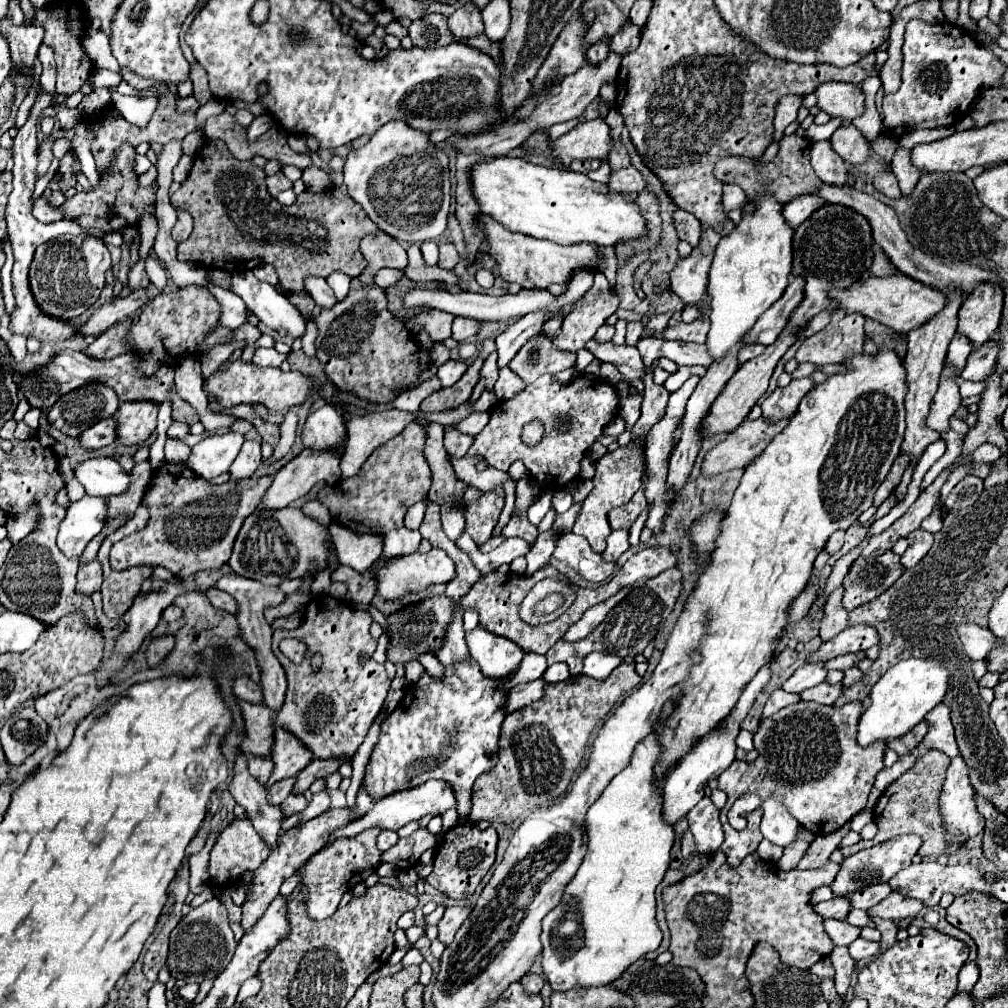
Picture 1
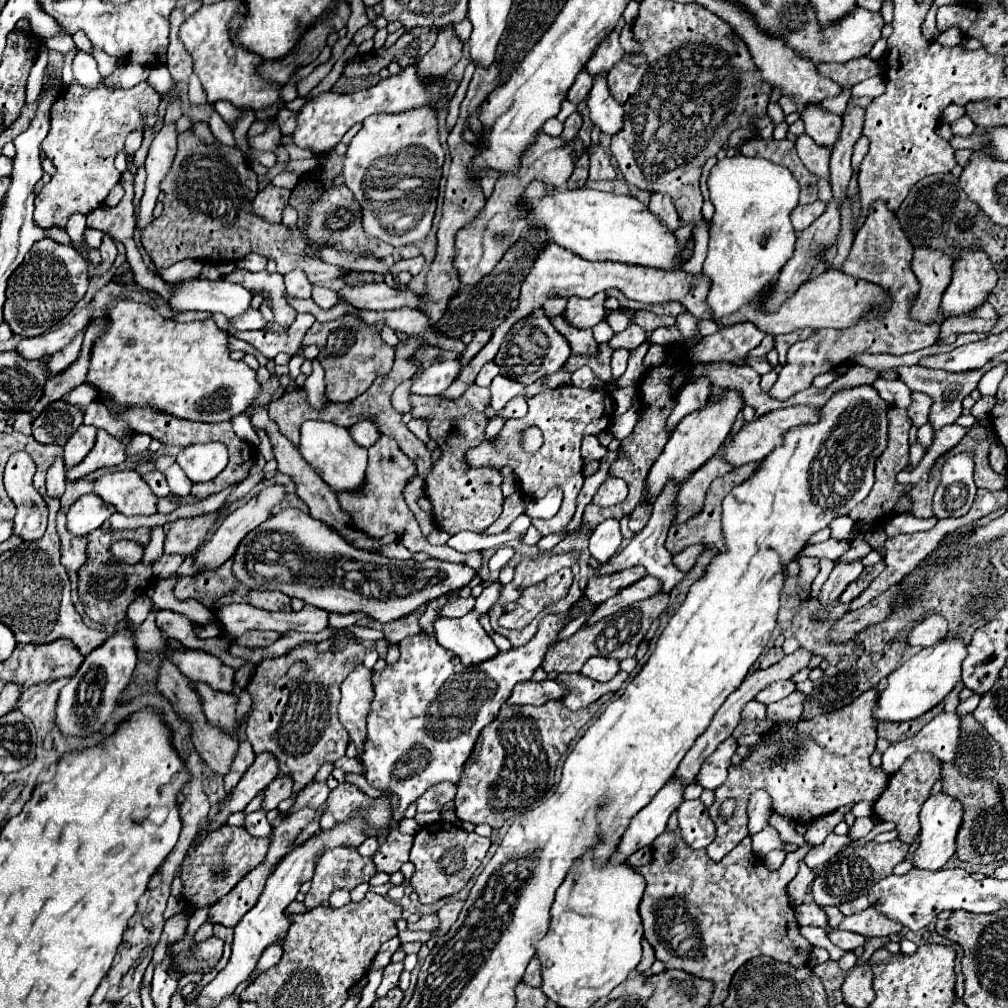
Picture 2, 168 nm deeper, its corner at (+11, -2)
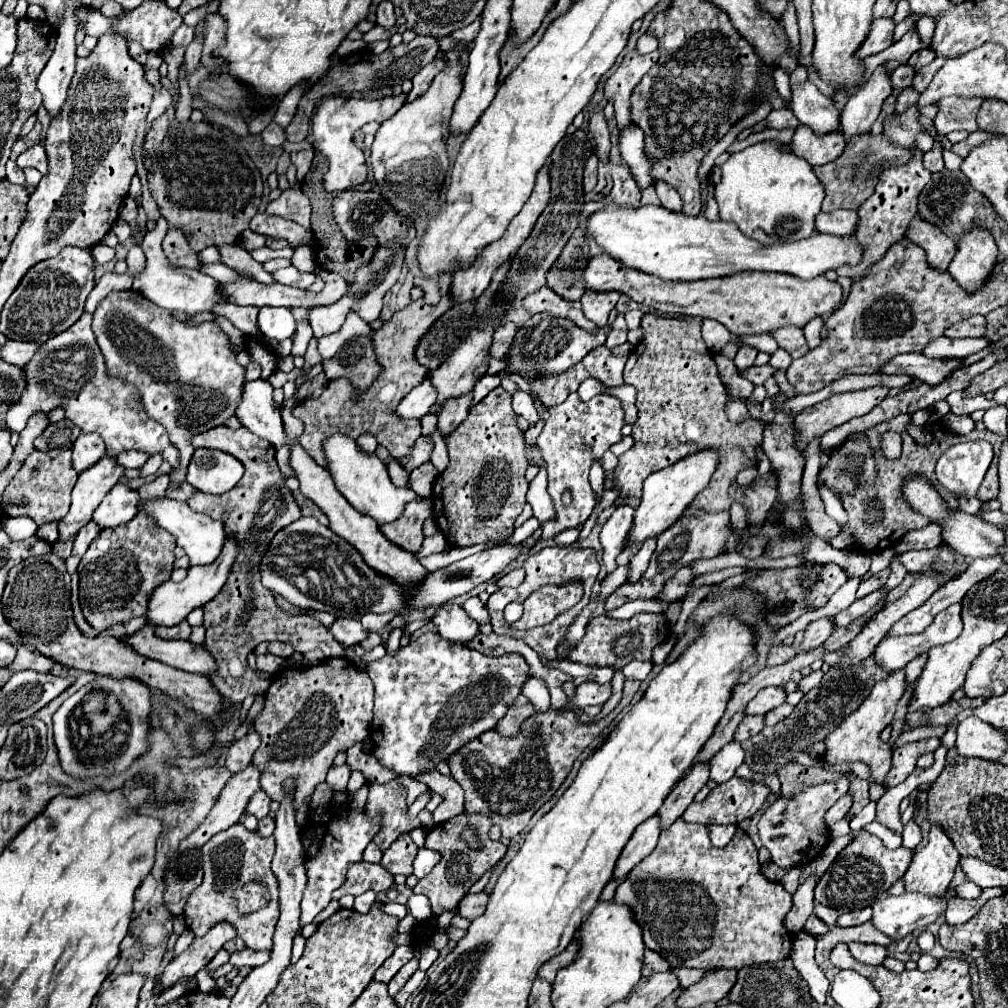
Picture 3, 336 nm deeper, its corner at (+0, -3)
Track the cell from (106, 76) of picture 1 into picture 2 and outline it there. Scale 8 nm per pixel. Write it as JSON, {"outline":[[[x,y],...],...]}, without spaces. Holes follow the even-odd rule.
{"outline":[[[125,63],[123,67],[117,67],[109,77],[107,77],[107,85],[113,87],[113,85],[119,85],[123,89],[129,89],[141,81],[147,81],[147,75],[149,75],[149,67],[141,67],[141,65],[131,65],[131,63]]]}

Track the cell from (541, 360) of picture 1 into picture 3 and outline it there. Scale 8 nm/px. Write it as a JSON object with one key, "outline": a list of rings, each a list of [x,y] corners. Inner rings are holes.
{"outline":[[[614,308],[609,315],[608,324],[610,326],[598,326],[596,332],[588,332],[588,330],[576,326],[572,320],[554,318],[548,314],[536,314],[518,330],[512,352],[506,358],[506,364],[512,372],[522,374],[526,380],[532,380],[532,376],[540,376],[540,374],[546,376],[548,372],[564,372],[572,364],[578,364],[588,352],[592,352],[594,348],[598,348],[606,342],[606,336],[608,336],[606,328],[612,328],[617,315],[618,311]]]}

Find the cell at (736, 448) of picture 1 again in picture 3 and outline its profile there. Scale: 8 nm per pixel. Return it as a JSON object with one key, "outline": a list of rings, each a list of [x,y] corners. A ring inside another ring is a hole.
{"outline":[[[872,386],[858,392],[842,392],[826,398],[820,404],[814,404],[806,408],[796,420],[796,432],[800,432],[800,438],[796,442],[798,450],[804,450],[808,442],[814,436],[822,436],[824,432],[856,418],[868,414],[874,406],[878,406],[886,396],[890,388],[886,386]]]}

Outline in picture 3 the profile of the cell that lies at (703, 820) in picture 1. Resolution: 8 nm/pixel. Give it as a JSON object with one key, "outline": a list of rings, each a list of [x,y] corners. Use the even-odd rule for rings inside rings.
{"outline":[[[712,824],[710,826],[710,840],[712,840],[714,846],[724,848],[732,840],[734,832],[736,832],[736,826],[732,826],[732,824],[728,824],[728,826],[720,826],[720,824],[716,826],[716,824]]]}

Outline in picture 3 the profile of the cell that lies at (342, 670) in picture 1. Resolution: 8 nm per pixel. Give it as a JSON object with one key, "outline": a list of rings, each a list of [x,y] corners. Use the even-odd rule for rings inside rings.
{"outline":[[[328,658],[306,670],[284,670],[280,676],[274,678],[272,686],[266,692],[264,708],[254,720],[254,730],[262,736],[262,744],[256,750],[252,764],[260,770],[262,790],[270,796],[270,800],[276,800],[276,802],[280,802],[280,796],[284,794],[284,788],[280,788],[284,776],[296,776],[296,782],[298,782],[296,820],[298,824],[302,824],[304,816],[308,816],[308,804],[304,802],[306,796],[310,796],[314,788],[326,780],[326,774],[338,750],[346,750],[370,734],[372,706],[374,706],[372,680],[368,680],[368,676],[360,672],[354,666],[354,662],[346,658]]]}

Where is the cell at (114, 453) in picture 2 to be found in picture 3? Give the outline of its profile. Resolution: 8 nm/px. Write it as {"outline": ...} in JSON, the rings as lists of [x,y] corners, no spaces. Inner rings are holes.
{"outline":[[[104,456],[92,468],[84,470],[72,490],[72,506],[70,512],[58,524],[58,540],[72,540],[90,520],[102,498],[110,492],[110,488],[124,474],[124,468],[116,464],[116,458]]]}

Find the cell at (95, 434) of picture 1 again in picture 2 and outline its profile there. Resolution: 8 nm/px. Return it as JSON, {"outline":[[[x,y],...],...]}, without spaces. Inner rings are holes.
{"outline":[[[81,425],[79,431],[67,441],[65,453],[63,453],[67,469],[79,465],[85,459],[85,455],[93,449],[93,445],[95,445],[95,431],[97,429],[93,425]]]}

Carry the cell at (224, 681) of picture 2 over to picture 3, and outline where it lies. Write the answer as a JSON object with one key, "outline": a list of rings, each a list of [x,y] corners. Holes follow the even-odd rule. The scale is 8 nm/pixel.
{"outline":[[[144,626],[138,632],[124,636],[124,644],[128,644],[136,654],[152,660],[160,660],[172,668],[196,672],[196,674],[208,674],[212,668],[216,668],[212,656],[204,652],[200,644],[192,644],[188,640],[160,640],[154,636],[152,626]]]}

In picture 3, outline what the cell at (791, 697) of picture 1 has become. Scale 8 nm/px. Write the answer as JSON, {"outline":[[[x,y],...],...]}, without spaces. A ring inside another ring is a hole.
{"outline":[[[746,716],[746,718],[738,724],[738,728],[736,728],[736,732],[734,732],[734,740],[736,740],[736,742],[744,742],[744,740],[756,736],[762,728],[764,728],[764,716]]]}

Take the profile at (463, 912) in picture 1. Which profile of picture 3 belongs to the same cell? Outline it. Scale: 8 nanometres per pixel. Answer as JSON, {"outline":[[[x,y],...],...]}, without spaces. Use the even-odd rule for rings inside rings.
{"outline":[[[486,892],[466,894],[466,896],[460,900],[458,914],[464,916],[464,918],[468,918],[468,920],[474,920],[474,918],[478,918],[478,916],[484,914],[486,904],[488,904],[488,894],[486,894]]]}

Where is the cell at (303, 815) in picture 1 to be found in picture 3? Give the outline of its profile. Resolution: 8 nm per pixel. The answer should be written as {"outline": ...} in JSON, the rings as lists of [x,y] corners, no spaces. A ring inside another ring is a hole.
{"outline":[[[342,764],[342,766],[334,766],[330,768],[328,772],[328,778],[326,778],[326,784],[332,788],[332,790],[346,790],[346,784],[350,780],[350,766],[348,764]]]}

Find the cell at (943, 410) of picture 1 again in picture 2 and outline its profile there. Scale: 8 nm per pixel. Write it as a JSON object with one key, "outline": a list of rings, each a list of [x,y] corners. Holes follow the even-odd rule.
{"outline":[[[985,303],[971,315],[963,317],[947,317],[940,327],[939,339],[945,339],[951,333],[989,333],[999,321],[999,313],[991,303]]]}

